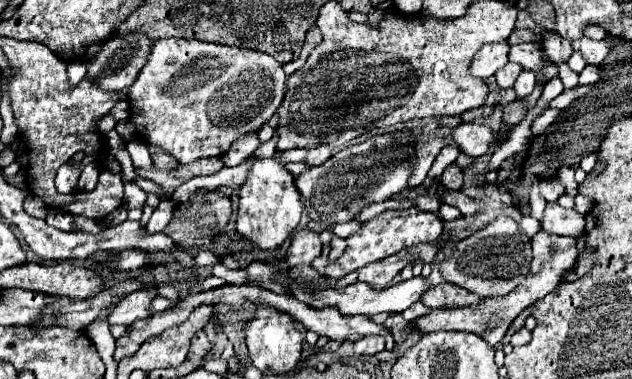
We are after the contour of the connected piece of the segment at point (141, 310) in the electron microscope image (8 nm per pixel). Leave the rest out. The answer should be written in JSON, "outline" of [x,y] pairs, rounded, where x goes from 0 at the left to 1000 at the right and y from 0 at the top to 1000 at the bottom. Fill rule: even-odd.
{"outline":[[[229,752],[226,768],[214,768],[201,778],[182,821],[172,831],[176,858],[207,858],[217,842],[239,836],[239,794],[248,784],[245,752]]]}

